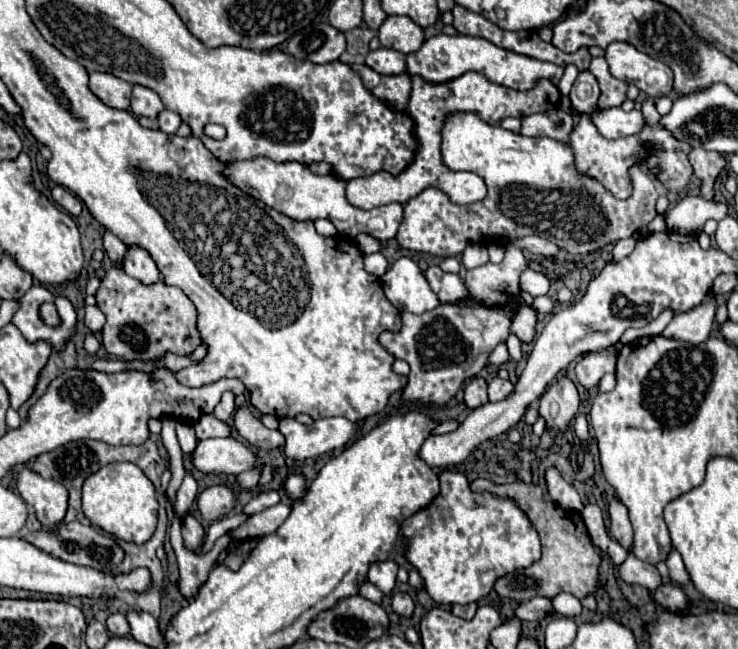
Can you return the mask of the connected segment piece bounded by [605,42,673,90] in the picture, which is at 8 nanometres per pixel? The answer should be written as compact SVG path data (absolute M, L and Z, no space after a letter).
M627 42L609 44L609 48L605 50L605 60L609 62L609 70L613 76L617 76L619 80L625 80L629 84L635 84L639 90L647 90L645 74L651 68L659 68L663 72L667 70L667 74L673 74L667 64L639 52L637 48L633 48Z

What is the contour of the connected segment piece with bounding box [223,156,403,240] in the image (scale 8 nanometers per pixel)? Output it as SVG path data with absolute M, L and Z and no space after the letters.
M251 158L251 160L235 160L227 162L223 176L237 186L239 190L247 192L249 196L265 202L269 208L293 218L293 220L319 220L319 218L329 218L339 234L355 238L361 232L369 232L379 240L391 240L397 234L397 228L403 220L403 206L393 202L385 204L381 208L373 210L359 210L353 208L345 200L345 182L337 180L335 176L319 176L313 174L305 164L299 162L283 162L277 164L269 158Z

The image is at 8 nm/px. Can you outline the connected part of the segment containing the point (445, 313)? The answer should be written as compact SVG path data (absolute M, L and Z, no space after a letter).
M439 304L437 308L423 312L423 314L411 314L403 312L403 326L399 332L383 332L379 336L379 342L395 356L405 360L411 366L407 388L403 390L404 402L423 403L425 405L444 406L459 390L459 386L481 372L481 368L487 364L487 358L491 350L501 342L507 340L509 334L509 318L501 308L471 308L471 306L459 306L459 304Z

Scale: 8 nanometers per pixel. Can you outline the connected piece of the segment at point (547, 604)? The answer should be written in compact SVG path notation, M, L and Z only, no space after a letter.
M531 598L527 602L521 602L515 608L515 618L519 620L541 620L541 618L549 618L553 614L551 608L551 600L549 598Z

